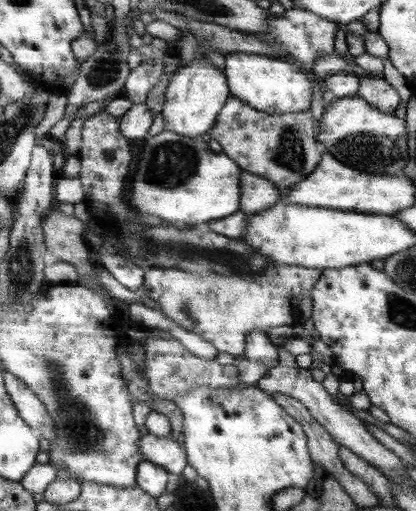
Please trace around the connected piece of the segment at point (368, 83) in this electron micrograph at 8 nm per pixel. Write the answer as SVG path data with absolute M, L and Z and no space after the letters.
M360 77L356 94L376 107L376 110L394 113L400 106L400 95L385 78Z

